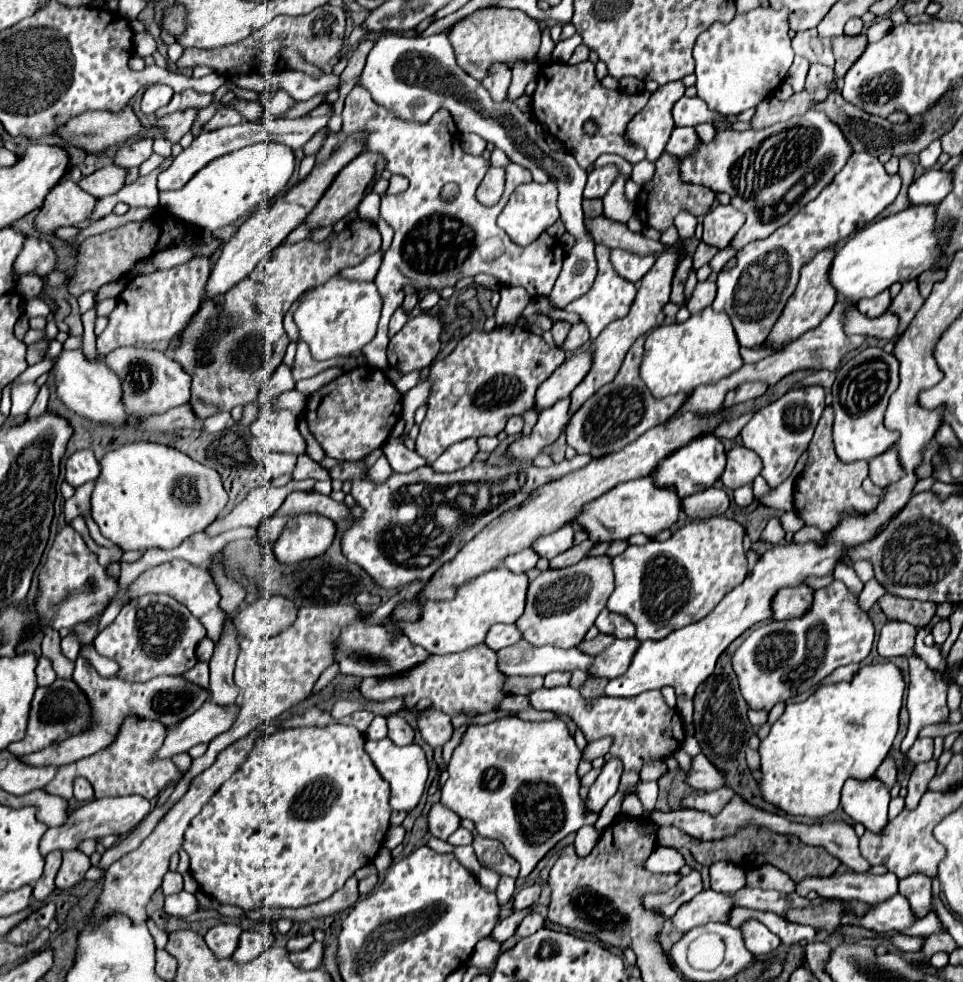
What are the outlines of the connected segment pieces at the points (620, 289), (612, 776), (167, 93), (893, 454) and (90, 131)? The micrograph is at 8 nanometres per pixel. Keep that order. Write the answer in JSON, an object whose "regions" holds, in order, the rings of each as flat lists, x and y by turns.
{"regions":[[[598,245,596,249,598,275,594,287,586,295,586,299,592,301,586,301,586,317,580,317,590,329,590,341,594,341,608,323,624,317,636,297,636,287,614,271,610,263,610,249,602,249,602,245]],[[610,759,604,765,600,777,590,787,588,797,584,799,584,805,586,805,588,813,600,813,602,811,606,801,618,791,620,775,622,775,622,763,618,759]],[[152,85,152,87,148,87,144,97,142,97,142,113,146,113,146,115,156,113,160,107,168,105,172,95,174,95,174,91,168,85]],[[890,447,884,455,878,455,870,463,870,479,876,487,888,487,904,477,904,469,898,459,898,451]],[[126,105,122,111,86,111,82,115,72,117,68,123,64,123,62,127,58,127,56,131,58,137,62,137,68,145,84,149,84,151,102,151,110,145,120,145,132,137,150,137,156,139,160,137,160,131,152,129,152,127,142,127,138,117,134,115,132,107]]]}

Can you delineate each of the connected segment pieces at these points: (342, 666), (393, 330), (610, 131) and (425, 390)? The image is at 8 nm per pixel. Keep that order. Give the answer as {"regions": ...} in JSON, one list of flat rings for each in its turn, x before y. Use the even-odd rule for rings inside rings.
{"regions":[[[368,613,360,615,362,619,358,619,356,623,346,625,340,631,340,637,334,643,334,663,338,663,338,673,342,675,356,675,356,677,394,677,394,675,402,675,410,669,414,669,416,665,424,663,430,653,424,651,422,647,416,647,408,641,406,635,398,635,394,637,382,623,376,625,368,625]],[[400,307,398,311,396,311,396,315,392,315,392,319,390,319,390,327,388,327,388,337,394,337,402,327,404,327,404,323,408,321,408,313,404,313,404,309]],[[592,61,566,65,566,63,548,63,538,73,538,87,532,95,532,113,534,117,544,123,550,135,562,141,564,149,572,153,580,167,590,167,600,155,614,153,626,159,630,165,636,165,646,157,644,149,632,145,626,139,626,127,636,113,640,113,648,103,650,93,640,91,636,95,626,95,622,91,606,89,596,79],[592,121,596,131,590,135,584,131,584,123]],[[426,379,424,383,418,383,408,395,402,397,402,403,404,403,402,417,404,417,405,421,404,433,406,436,408,436,412,425,414,425,414,411,416,411,420,405,426,405,428,393,430,393,430,381]]]}

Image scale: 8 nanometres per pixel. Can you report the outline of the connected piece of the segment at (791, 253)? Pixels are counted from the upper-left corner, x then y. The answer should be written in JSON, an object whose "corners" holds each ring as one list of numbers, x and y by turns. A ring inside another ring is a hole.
{"corners":[[854,153,836,179,814,201,804,205,788,225,776,229,762,241,752,241,742,247,736,257,736,267,718,275,718,295,714,299,714,309,728,313,740,347,760,347,766,341,798,285,798,273,804,263,876,219,896,199,898,191,900,177,890,177,878,157]]}

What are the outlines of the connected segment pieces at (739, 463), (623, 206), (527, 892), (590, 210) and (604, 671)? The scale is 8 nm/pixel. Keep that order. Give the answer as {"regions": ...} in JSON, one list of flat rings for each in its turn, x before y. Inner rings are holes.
{"regions":[[[736,445,726,453,726,469,720,475,720,481,726,489,738,489,746,483,752,483,760,473,760,467,760,457,752,449]],[[616,177,608,193,604,195,604,207,606,207,606,219,616,223,628,223,628,219,634,213,634,205,624,195,626,177]],[[530,885,530,887,526,887,524,891,520,891,520,893,514,897,514,911,526,909,526,907,534,905,534,903,538,901,538,897,540,897,540,891,542,891,540,885]],[[586,199,582,203,582,209,586,217,598,217,602,215,602,199]],[[616,639,608,649,604,649,600,655,594,657,588,673,592,677,604,677,604,679,614,679,622,675,628,669,628,663,632,655,636,653,636,647,640,645,638,639]]]}

